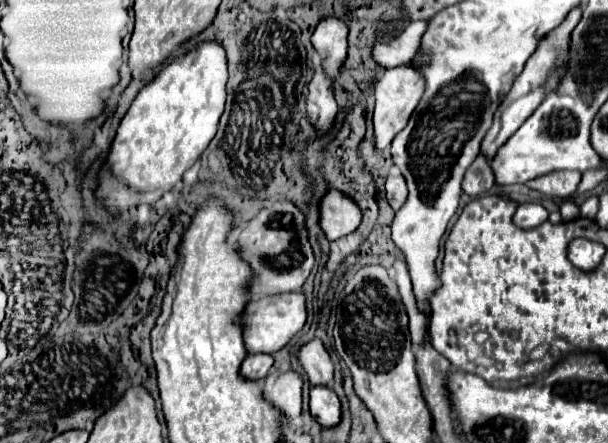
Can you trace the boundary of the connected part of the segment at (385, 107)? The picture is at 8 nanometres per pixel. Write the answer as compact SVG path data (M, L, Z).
M410 64L384 70L382 80L374 88L376 106L374 106L372 124L374 124L374 148L376 150L384 150L392 142L392 138L406 126L418 100L422 98L422 92L424 92L422 76L418 76L418 72L414 72L414 68L410 68Z

